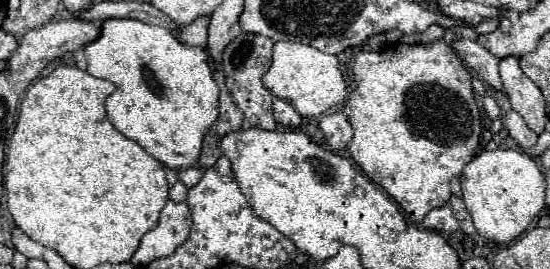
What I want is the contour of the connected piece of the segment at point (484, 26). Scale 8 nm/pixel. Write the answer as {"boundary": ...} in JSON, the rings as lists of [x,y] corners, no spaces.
{"boundary":[[[489,17],[489,19],[483,19],[483,21],[475,23],[473,27],[475,27],[477,33],[491,33],[499,27],[499,23],[501,23],[501,17]]]}

